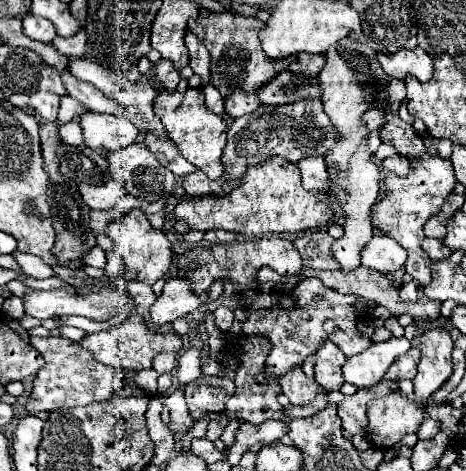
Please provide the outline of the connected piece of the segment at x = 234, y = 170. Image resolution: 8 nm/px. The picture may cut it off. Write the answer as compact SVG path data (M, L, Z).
M307 98L285 106L259 106L257 112L249 116L235 118L233 124L229 124L227 130L227 146L223 152L223 166L225 174L219 180L209 180L201 170L185 176L181 180L181 188L187 196L197 194L215 194L221 190L223 182L229 178L241 178L245 174L245 168L251 168L253 164L263 164L265 160L279 156L291 164L297 164L305 156L321 156L335 144L333 126L329 118L323 112L319 98Z

